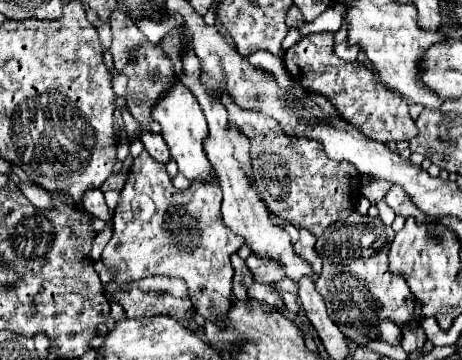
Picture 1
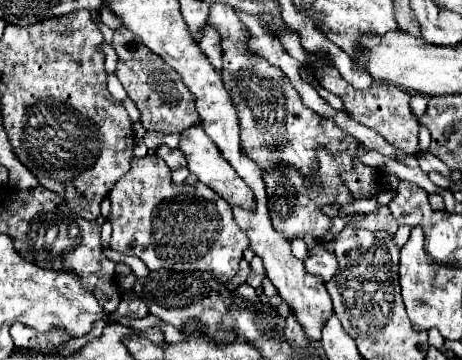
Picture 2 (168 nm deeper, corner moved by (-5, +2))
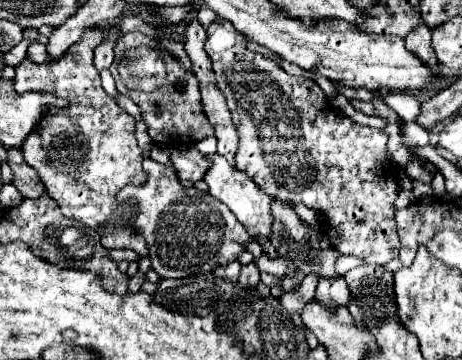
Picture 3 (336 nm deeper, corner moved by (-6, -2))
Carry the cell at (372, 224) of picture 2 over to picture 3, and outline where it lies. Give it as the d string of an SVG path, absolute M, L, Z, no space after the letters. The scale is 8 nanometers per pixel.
M228 20L212 22L206 32L206 52L212 58L218 88L226 98L232 124L240 138L236 168L250 176L268 196L288 202L302 202L308 208L314 208L322 216L324 234L338 252L352 254L374 264L388 264L392 258L396 258L400 250L400 236L394 220L398 172L392 172L396 168L386 152L386 134L376 128L360 126L340 112L334 112L314 80L286 74L262 54L248 50L248 38L242 36Z

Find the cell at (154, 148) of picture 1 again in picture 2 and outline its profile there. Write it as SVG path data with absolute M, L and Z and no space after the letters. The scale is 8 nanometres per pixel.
M159 146L157 148L157 156L161 156L171 170L187 166L187 160L185 160L185 156L183 156L181 150L171 150L169 146Z

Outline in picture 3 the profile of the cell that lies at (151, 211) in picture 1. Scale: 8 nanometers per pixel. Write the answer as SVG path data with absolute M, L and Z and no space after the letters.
M144 158L142 166L148 174L148 180L142 186L128 184L122 188L122 192L118 192L118 202L136 202L132 226L140 228L136 232L144 236L150 248L148 256L152 270L158 272L160 278L186 278L204 274L222 264L238 260L238 256L246 250L250 236L246 236L246 228L242 228L236 216L222 202L214 200L214 196L208 192L184 188L170 166L158 164L150 158Z

